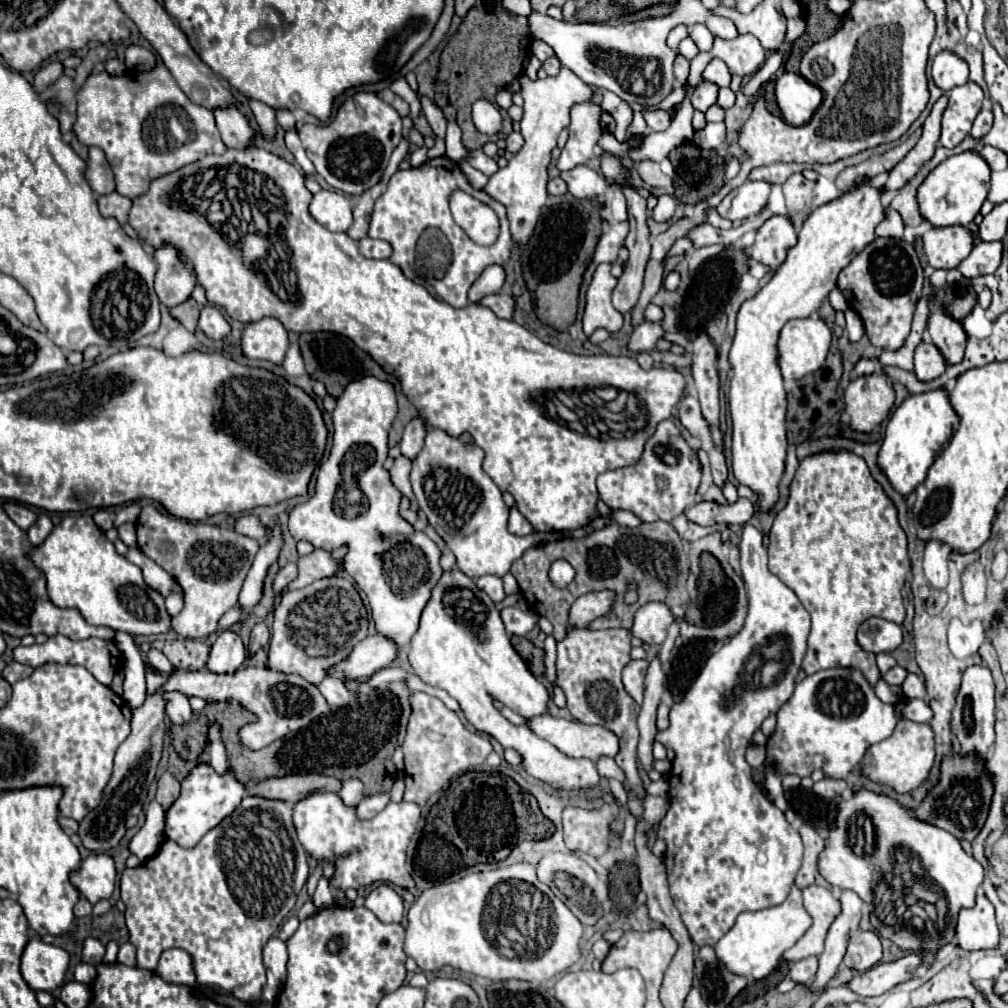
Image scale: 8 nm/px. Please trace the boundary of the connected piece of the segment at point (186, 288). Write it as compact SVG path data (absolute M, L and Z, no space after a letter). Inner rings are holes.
M173 247L157 249L155 263L155 291L159 301L169 309L185 303L195 287L195 275L191 273L191 269L181 263Z

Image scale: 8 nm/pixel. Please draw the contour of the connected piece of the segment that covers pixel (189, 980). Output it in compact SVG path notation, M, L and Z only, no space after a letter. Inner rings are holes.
M183 949L165 951L159 959L157 975L167 983L183 984L192 988L197 984L195 971L193 971L193 959Z

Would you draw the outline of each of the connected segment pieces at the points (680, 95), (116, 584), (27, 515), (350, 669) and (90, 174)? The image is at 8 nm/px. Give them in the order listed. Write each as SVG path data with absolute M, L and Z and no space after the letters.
M678 87L673 90L673 92L667 96L663 101L657 105L647 105L645 109L648 111L655 110L671 110L678 106L681 101L685 98L686 89L685 87Z
M89 515L65 517L41 547L31 549L31 559L47 577L47 591L51 601L57 607L77 607L79 611L83 611L87 623L111 627L113 631L123 631L133 637L163 635L171 631L171 615L165 609L165 597L155 589L149 589L149 585L143 581L141 569L115 551L113 543L105 537L105 533L95 525L95 521Z
M7 501L3 507L5 507L7 515L9 515L23 531L27 531L27 529L37 521L37 513L33 513L29 507L25 507L25 505L21 505L21 503Z
M373 635L365 637L361 643L353 647L353 651L339 661L337 665L325 669L329 677L335 679L365 679L371 677L373 673L389 667L397 655L395 643L389 639L383 639L383 635Z
M89 147L89 159L87 159L87 171L85 171L87 183L97 195L107 195L115 191L115 181L111 175L111 167L99 147Z

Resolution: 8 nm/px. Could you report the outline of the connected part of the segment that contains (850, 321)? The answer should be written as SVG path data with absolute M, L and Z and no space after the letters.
M847 309L845 311L845 319L847 319L847 327L845 327L845 333L847 333L847 339L849 341L859 341L863 337L863 323L859 323L859 315L855 315L855 311Z

